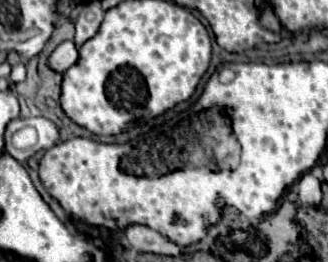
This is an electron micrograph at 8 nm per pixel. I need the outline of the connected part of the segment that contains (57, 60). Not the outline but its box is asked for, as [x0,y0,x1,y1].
[49,41,79,73]

